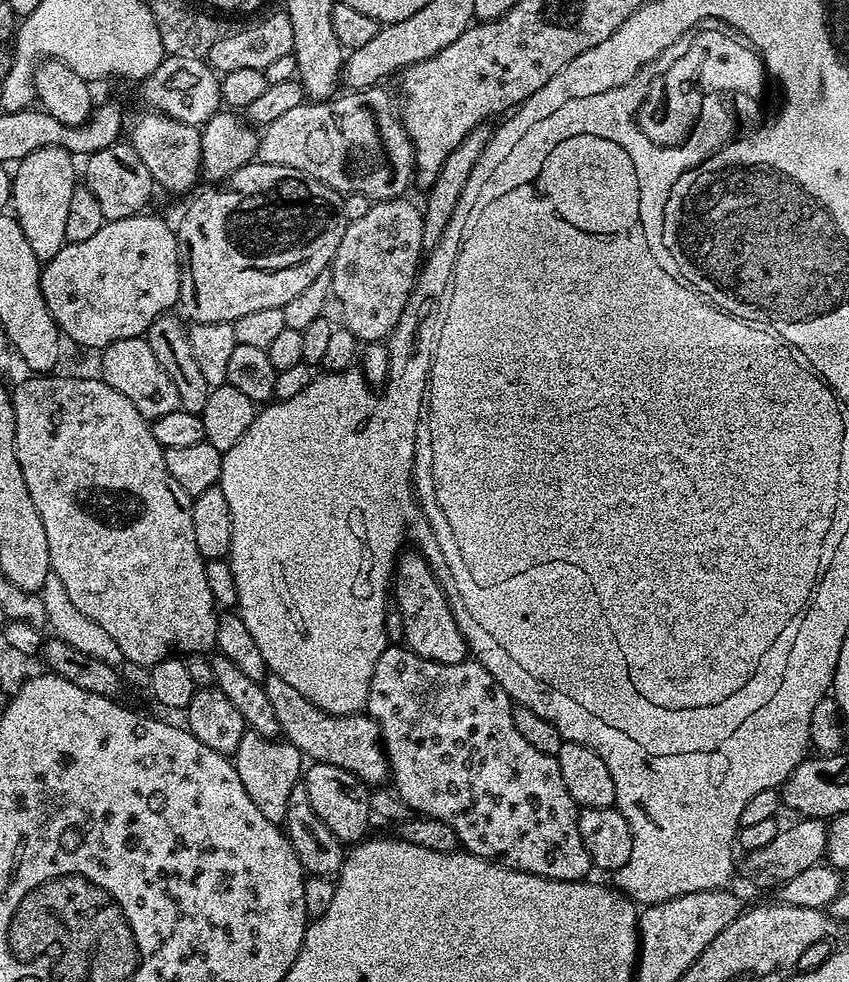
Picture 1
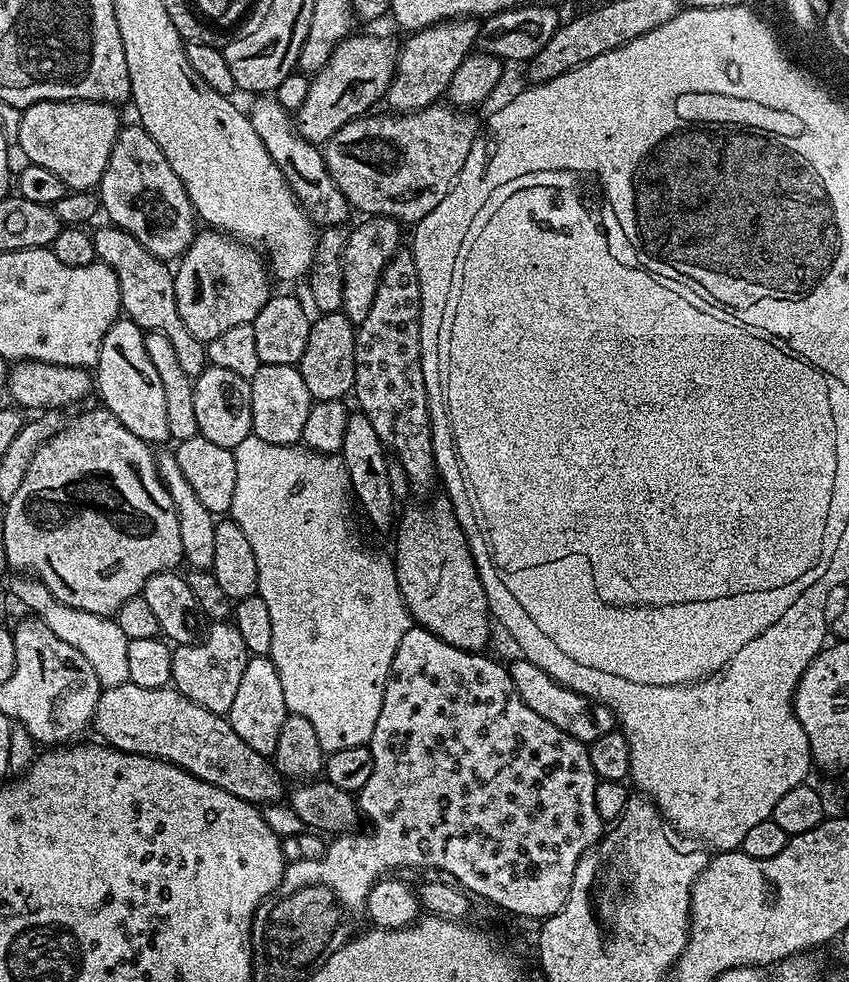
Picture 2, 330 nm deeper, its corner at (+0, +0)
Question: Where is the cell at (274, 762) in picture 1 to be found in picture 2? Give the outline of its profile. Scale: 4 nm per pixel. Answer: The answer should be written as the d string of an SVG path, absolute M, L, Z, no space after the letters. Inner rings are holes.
M249 655L246 662L246 670L242 670L242 682L230 705L226 717L228 725L258 754L272 757L278 746L278 733L282 731L282 722L290 715L286 706L286 694L282 694L282 678L278 678L278 670L274 666L271 655L253 656Z

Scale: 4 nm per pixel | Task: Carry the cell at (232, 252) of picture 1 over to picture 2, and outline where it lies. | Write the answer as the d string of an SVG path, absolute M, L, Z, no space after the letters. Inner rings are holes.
M215 230L201 231L193 238L190 247L179 257L174 275L178 314L182 314L186 330L205 342L218 338L218 334L233 326L251 324L258 310L266 306L270 295L270 276L262 263L261 253L255 247L241 244L233 236Z

